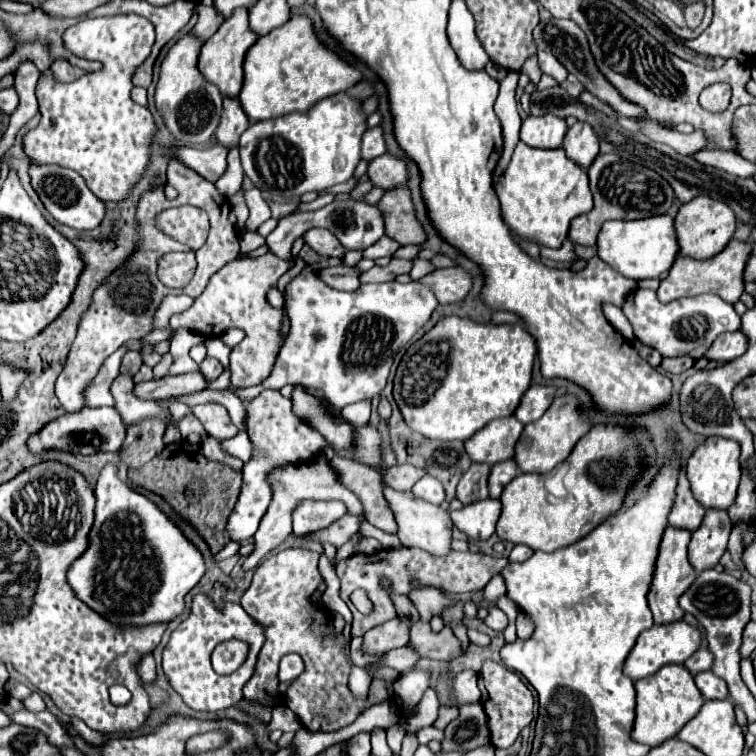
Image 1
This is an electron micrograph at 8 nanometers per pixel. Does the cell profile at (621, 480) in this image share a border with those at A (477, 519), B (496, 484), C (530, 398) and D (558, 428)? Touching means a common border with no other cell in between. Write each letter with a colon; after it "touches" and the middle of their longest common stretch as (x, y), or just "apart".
A: touches (499, 515)
B: touches (507, 484)
C: apart
D: touches (576, 443)

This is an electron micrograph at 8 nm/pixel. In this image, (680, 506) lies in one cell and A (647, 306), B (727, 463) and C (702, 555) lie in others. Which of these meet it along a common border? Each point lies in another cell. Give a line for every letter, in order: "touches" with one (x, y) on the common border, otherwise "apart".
A: apart
B: touches (691, 490)
C: touches (700, 523)

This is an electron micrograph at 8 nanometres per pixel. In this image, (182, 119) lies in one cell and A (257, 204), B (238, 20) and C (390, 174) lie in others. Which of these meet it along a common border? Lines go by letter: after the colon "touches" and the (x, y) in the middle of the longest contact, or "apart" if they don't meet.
A: apart
B: touches (203, 76)
C: apart

